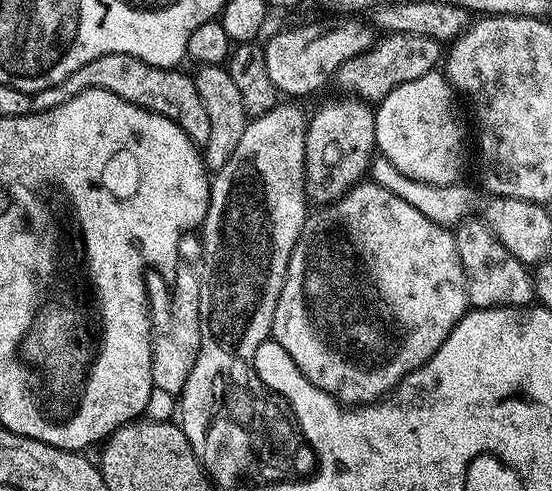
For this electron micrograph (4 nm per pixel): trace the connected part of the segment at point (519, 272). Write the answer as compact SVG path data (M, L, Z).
M465 221L455 227L458 260L464 273L469 307L492 310L495 306L530 306L534 302L534 280L525 263L520 262L492 235L481 221Z

